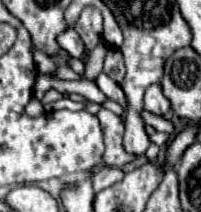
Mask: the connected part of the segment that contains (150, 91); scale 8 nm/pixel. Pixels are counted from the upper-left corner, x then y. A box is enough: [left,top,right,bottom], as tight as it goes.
[144,84,170,116]

